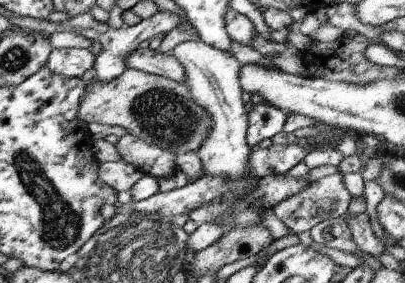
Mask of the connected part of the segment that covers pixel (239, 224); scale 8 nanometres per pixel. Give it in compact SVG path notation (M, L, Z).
M200 39L180 42L168 53L172 54L182 64L185 75L182 83L186 84L186 87L190 90L191 98L210 114L213 121L206 139L195 151L201 163L202 175L224 174L231 187L220 197L231 203L231 213L210 222L222 224L225 227L225 233L230 228L245 228L246 226L260 224L256 220L256 216L264 210L252 210L239 201L239 197L243 196L248 188L256 184L256 180L244 182L241 179L251 151L245 143L247 111L237 78L238 62L236 62L231 52L216 49Z

